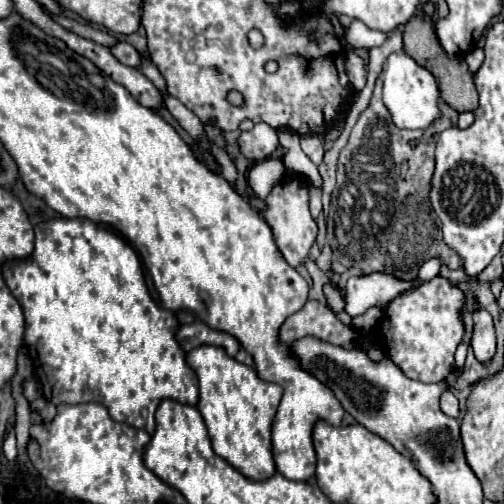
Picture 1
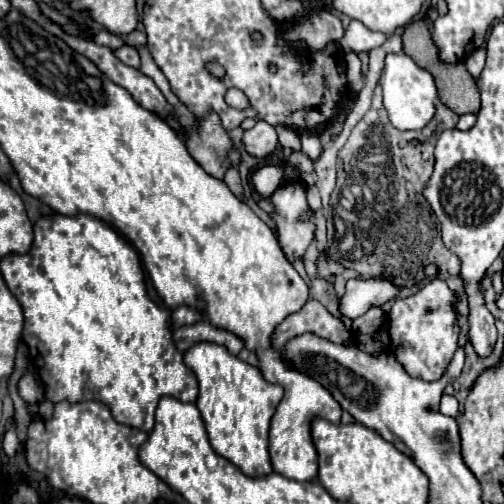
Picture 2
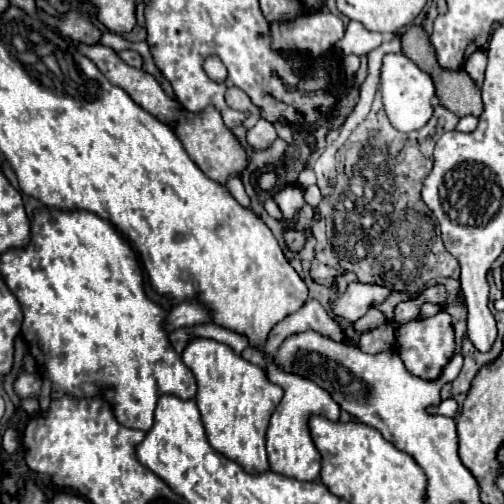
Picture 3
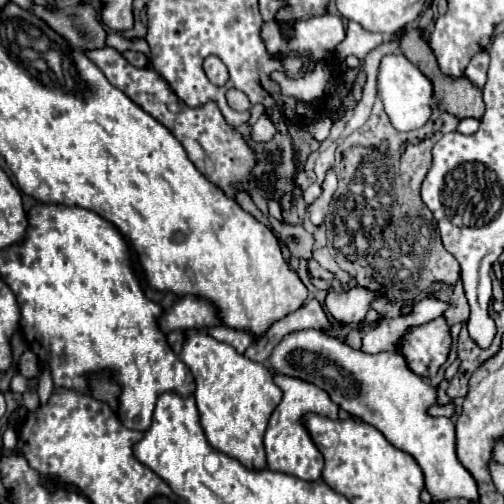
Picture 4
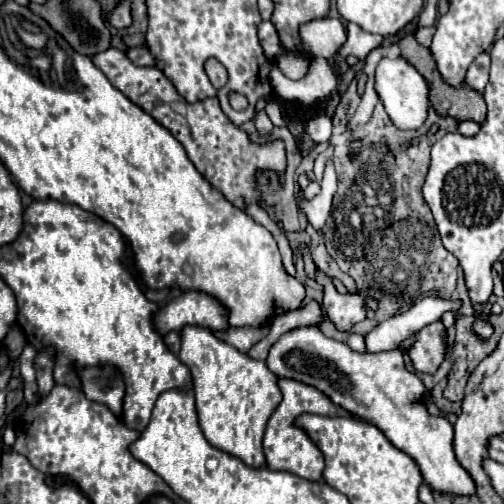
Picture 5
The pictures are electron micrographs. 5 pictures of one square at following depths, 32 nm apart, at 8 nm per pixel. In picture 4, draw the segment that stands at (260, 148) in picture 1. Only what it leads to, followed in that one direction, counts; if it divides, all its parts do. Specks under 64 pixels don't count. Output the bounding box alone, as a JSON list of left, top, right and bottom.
[252,114,276,142]

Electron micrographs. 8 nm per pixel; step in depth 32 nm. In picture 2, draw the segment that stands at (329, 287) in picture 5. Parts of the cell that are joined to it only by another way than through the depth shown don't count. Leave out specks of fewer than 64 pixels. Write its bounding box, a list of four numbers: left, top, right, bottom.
[338,278,398,320]

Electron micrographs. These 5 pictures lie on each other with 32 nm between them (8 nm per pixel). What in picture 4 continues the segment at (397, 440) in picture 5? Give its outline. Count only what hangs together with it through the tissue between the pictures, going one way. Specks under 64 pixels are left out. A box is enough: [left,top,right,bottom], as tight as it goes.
[268,330,478,502]

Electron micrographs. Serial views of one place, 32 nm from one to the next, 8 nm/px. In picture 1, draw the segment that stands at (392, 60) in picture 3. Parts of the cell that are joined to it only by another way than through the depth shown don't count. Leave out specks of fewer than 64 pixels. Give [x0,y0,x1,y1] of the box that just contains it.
[382,52,440,128]

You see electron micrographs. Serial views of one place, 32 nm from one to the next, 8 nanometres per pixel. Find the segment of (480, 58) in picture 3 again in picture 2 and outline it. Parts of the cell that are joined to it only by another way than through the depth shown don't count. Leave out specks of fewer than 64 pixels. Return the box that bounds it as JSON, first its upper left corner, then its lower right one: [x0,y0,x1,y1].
[464,48,486,80]

